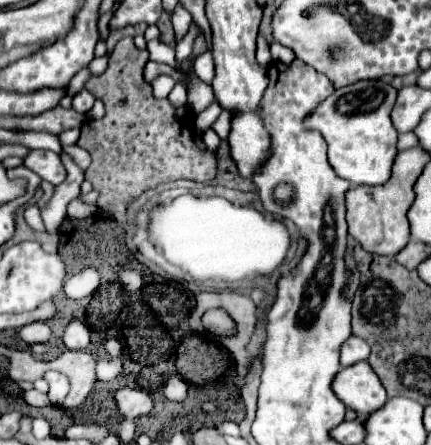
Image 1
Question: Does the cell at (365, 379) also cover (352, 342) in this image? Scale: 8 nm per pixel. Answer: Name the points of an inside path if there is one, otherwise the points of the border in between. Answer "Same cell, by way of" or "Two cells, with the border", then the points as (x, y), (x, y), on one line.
Two cells, with the border (341, 368), (349, 367), (350, 365), (355, 365), (356, 363), (358, 363), (358, 361), (368, 360)

